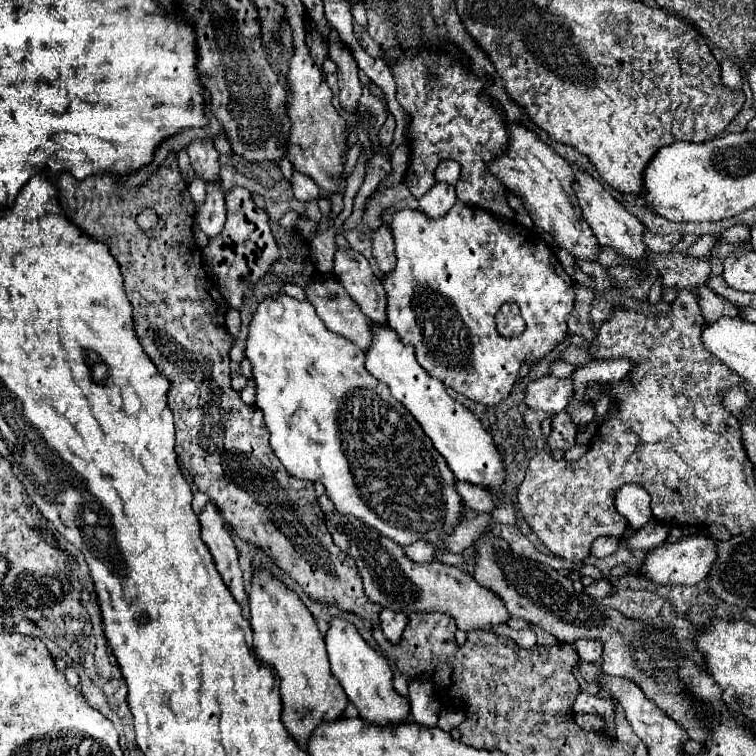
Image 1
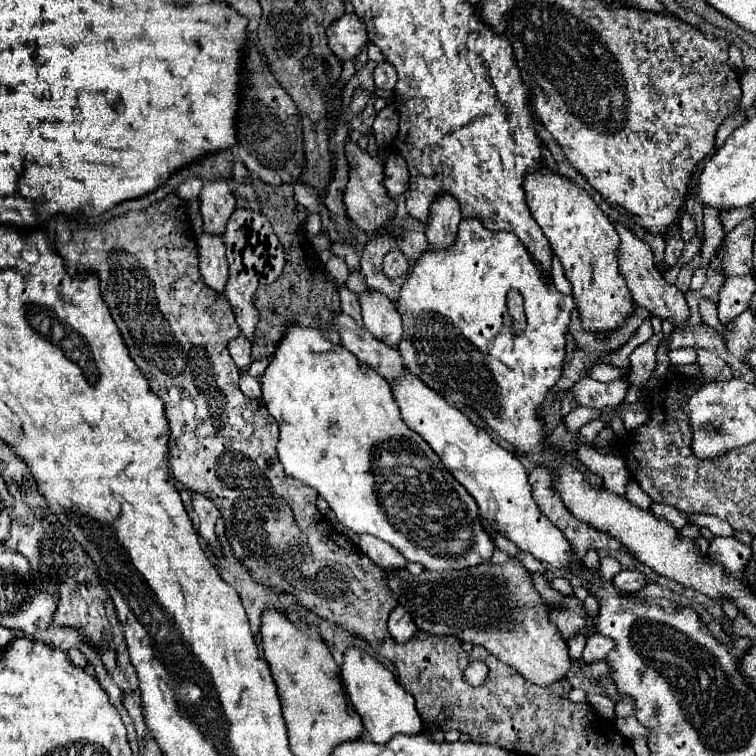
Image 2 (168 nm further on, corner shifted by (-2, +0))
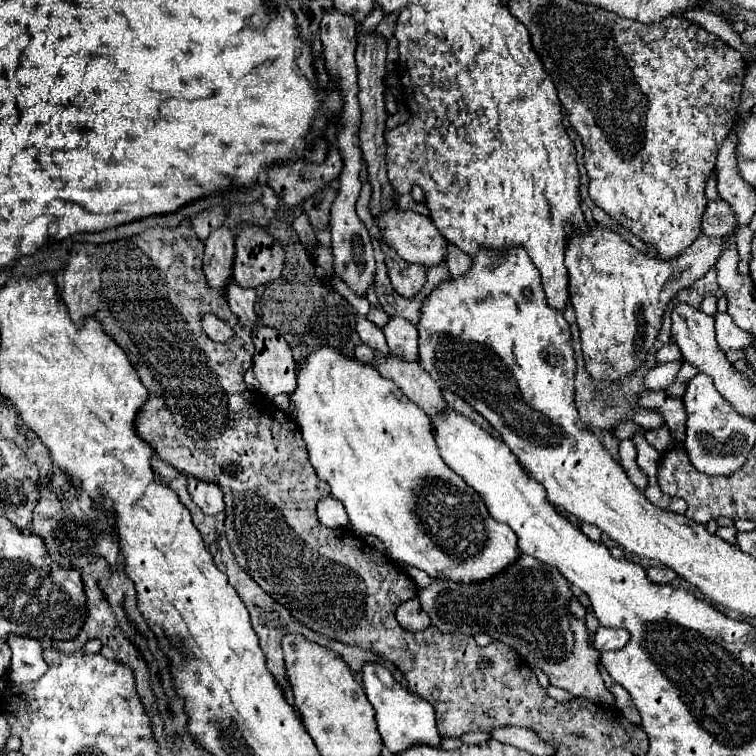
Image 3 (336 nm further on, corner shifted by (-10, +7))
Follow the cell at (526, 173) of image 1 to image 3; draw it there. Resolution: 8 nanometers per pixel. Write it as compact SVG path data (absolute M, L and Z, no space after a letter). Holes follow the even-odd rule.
M591 226L587 236L577 230L571 234L565 252L569 292L577 314L585 368L595 384L619 382L641 368L661 330L663 312L671 298L677 296L679 290L695 284L715 266L727 240L725 236L715 238L701 234L681 256L661 260L637 252L619 234L601 226Z

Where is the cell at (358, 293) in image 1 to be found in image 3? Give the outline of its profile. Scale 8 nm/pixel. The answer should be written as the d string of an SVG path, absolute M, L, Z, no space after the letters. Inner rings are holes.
M391 318L389 324L383 328L383 334L387 338L389 350L399 360L407 362L419 362L419 348L417 348L417 328L403 320L403 318Z

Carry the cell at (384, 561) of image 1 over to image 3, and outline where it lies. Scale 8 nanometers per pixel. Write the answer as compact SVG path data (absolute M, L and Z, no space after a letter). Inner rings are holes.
M521 554L515 564L511 564L505 572L497 574L495 578L481 582L481 584L455 584L451 580L433 580L429 588L423 588L417 592L423 610L429 612L431 622L441 632L461 632L461 634L479 634L485 632L493 640L499 640L503 644L509 644L515 652L519 652L529 666L539 666L549 682L557 688L567 690L575 698L585 698L597 704L615 706L615 696L607 690L603 684L603 678L599 674L599 652L591 646L591 636L585 628L585 620L579 620L573 616L573 624L569 618L569 602L573 598L571 586L561 576L559 570L541 564L539 560L533 560L527 554Z

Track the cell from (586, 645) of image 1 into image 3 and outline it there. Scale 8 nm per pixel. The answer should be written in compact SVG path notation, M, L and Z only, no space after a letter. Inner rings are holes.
M599 626L595 636L593 636L593 646L599 652L619 650L619 648L623 648L629 642L629 638L631 638L629 632L623 630L623 628L605 628L605 626Z

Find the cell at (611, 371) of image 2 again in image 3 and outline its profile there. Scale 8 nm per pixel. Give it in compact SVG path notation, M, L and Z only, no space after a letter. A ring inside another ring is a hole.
M675 342L665 344L665 346L657 352L657 360L659 360L659 364L663 364L663 362L673 362L673 360L681 360L681 358L683 358L683 356L681 356L679 346L677 346Z

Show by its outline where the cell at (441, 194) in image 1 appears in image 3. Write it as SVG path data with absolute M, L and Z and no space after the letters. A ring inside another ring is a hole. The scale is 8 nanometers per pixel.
M449 244L447 268L449 268L449 272L451 272L451 278L459 278L459 276L463 276L463 274L471 268L471 264L473 264L473 260L471 260L465 252L461 252L459 248L455 248L453 244Z

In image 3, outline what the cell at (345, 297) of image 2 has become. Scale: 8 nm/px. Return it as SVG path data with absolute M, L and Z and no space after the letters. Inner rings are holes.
M357 318L357 334L363 340L363 344L367 344L371 350L383 352L385 356L389 354L389 348L387 348L385 336L383 336L383 330L379 330L373 322L369 322L365 318Z

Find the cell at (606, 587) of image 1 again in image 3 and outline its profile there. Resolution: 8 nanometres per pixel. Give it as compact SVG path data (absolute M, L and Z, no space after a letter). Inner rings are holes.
M663 566L663 568L649 568L649 570L647 570L647 576L649 576L649 580L655 582L655 584L669 584L669 582L675 580L677 574L675 574L671 568Z

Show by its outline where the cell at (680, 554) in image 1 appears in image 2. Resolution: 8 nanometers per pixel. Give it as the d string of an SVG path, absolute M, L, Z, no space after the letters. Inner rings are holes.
M715 537L713 541L709 541L707 557L713 563L719 563L721 567L725 567L727 573L735 575L743 571L745 563L751 557L751 549L749 545L743 545L733 537Z

